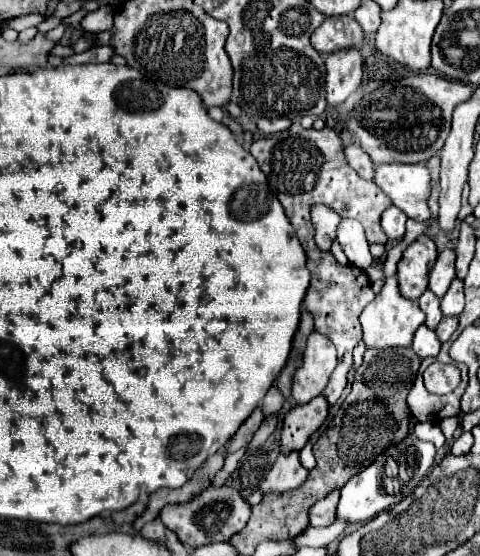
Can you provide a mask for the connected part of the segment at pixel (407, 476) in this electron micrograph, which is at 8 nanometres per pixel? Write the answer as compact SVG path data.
M407 435L407 439L403 439L401 443L385 449L369 467L365 467L345 483L337 503L337 519L345 521L347 525L367 523L381 511L387 511L389 507L403 501L427 477L433 467L435 453L437 449L433 443L419 441L415 435Z

